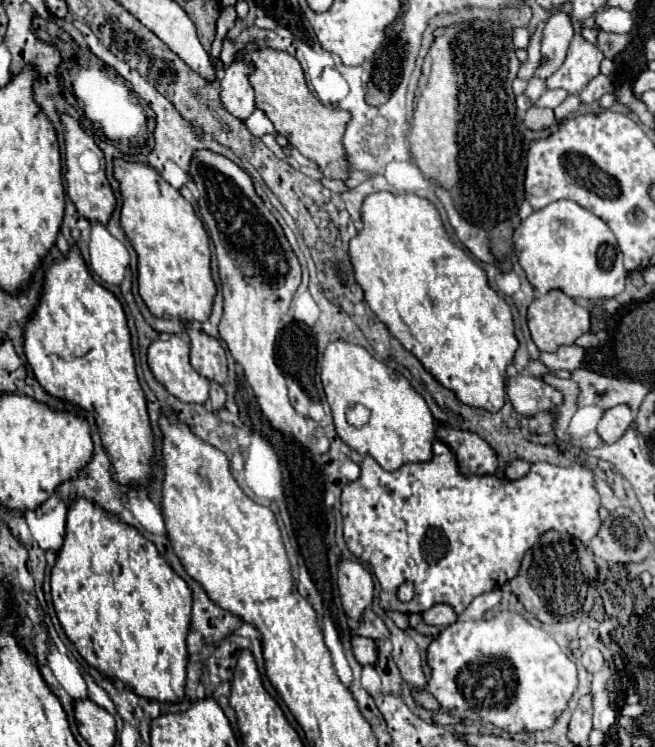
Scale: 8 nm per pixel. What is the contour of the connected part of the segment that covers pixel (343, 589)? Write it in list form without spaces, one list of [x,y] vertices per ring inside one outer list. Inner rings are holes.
[[[338,560],[338,590],[340,590],[340,598],[342,598],[342,606],[346,616],[350,616],[352,620],[360,620],[362,618],[362,610],[368,608],[372,604],[372,596],[374,596],[374,582],[370,572],[364,568],[364,564],[360,564],[358,560]]]

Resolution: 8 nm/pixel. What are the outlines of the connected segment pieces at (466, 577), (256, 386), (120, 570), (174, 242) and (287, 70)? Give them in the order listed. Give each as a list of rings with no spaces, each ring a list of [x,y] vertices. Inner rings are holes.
[[[434,440],[432,444],[432,458],[428,462],[412,462],[412,464],[404,464],[400,466],[398,470],[394,472],[388,472],[384,470],[372,456],[366,456],[360,464],[360,476],[358,480],[354,482],[348,482],[344,488],[342,488],[342,518],[344,518],[344,540],[350,548],[350,552],[360,558],[362,562],[366,562],[368,566],[372,566],[372,572],[374,576],[378,578],[380,582],[380,606],[384,610],[398,610],[398,612],[404,612],[404,614],[422,614],[426,610],[430,610],[434,604],[448,604],[452,606],[452,610],[456,614],[464,612],[464,608],[480,594],[484,592],[490,592],[490,590],[496,590],[496,588],[502,588],[506,582],[510,582],[518,570],[520,570],[520,562],[522,562],[522,556],[540,540],[540,534],[548,532],[548,530],[556,530],[556,532],[562,532],[562,534],[568,534],[576,540],[580,540],[584,546],[590,544],[590,540],[598,534],[598,528],[600,528],[600,516],[598,516],[598,508],[600,508],[600,496],[594,488],[594,474],[592,470],[588,470],[586,466],[578,464],[578,462],[572,462],[570,466],[556,466],[556,464],[548,464],[548,462],[536,462],[532,464],[530,468],[530,474],[526,474],[524,478],[520,480],[508,480],[508,478],[500,478],[496,474],[484,474],[484,476],[470,476],[470,474],[464,474],[460,472],[458,468],[458,462],[456,462],[456,454],[452,452],[450,446],[446,446],[444,442],[440,440]],[[404,582],[412,582],[414,584],[414,598],[410,602],[400,602],[396,592],[398,588],[404,584]]]
[[[200,148],[192,154],[190,176],[200,194],[198,208],[202,220],[216,246],[224,296],[220,338],[226,342],[234,360],[244,368],[262,414],[270,424],[292,434],[312,454],[324,454],[330,444],[322,426],[294,412],[286,394],[286,378],[274,360],[278,322],[288,312],[290,300],[300,286],[300,262],[290,248],[282,226],[256,194],[252,178],[236,162],[214,150]]]
[[[76,500],[74,506],[68,510],[68,522],[66,522],[66,536],[64,536],[64,544],[58,552],[56,564],[52,568],[52,602],[54,602],[54,610],[56,616],[68,636],[68,640],[76,646],[76,650],[80,652],[80,656],[92,666],[96,668],[102,676],[110,676],[116,680],[122,680],[128,688],[134,690],[134,694],[142,696],[142,698],[150,698],[150,700],[158,700],[158,702],[180,702],[184,698],[184,682],[186,682],[186,664],[188,664],[188,652],[186,652],[186,636],[190,630],[190,612],[192,612],[192,592],[188,588],[188,584],[168,566],[168,562],[158,554],[156,546],[146,540],[140,532],[136,532],[132,526],[120,522],[116,516],[106,514],[104,510],[100,510],[98,506],[94,506],[90,500]]]
[[[114,158],[114,178],[120,184],[122,194],[122,210],[120,210],[120,226],[128,236],[128,242],[138,254],[138,294],[142,296],[148,310],[162,318],[172,316],[184,322],[204,322],[210,316],[212,300],[216,294],[216,286],[210,276],[210,248],[208,234],[196,216],[190,202],[182,198],[182,194],[172,188],[156,168],[142,162],[126,162],[122,158]]]
[[[244,44],[244,48],[234,54],[234,58],[242,58],[252,66],[248,80],[256,92],[256,108],[268,116],[276,132],[288,138],[290,146],[300,150],[306,158],[314,160],[320,166],[324,178],[344,180],[348,176],[348,164],[344,160],[342,134],[346,122],[350,120],[350,114],[322,106],[320,100],[314,98],[308,90],[302,66],[288,52],[268,46]]]

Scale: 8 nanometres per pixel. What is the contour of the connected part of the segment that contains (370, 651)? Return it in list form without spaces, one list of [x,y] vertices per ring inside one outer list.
[[[352,636],[352,652],[354,658],[364,666],[364,664],[374,664],[376,662],[376,644],[372,638],[362,638],[362,636]]]

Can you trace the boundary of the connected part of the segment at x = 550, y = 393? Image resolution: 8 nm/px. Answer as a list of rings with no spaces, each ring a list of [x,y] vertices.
[[[530,374],[510,376],[506,380],[506,394],[514,410],[524,416],[530,416],[542,410],[552,410],[562,402],[562,394],[554,386]]]

